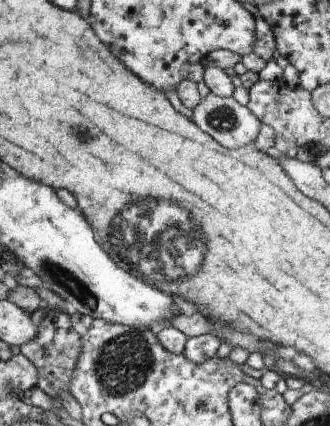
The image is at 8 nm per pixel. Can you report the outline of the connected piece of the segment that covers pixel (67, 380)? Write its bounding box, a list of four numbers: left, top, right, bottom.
[20,309,81,402]

